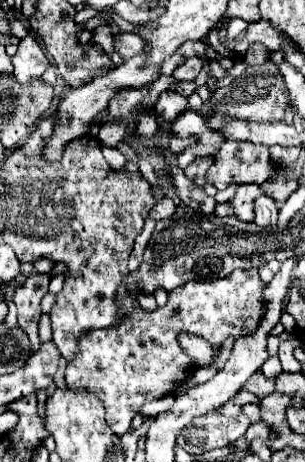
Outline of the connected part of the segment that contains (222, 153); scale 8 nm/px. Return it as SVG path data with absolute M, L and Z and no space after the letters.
M227 141L215 153L215 161L207 171L207 183L223 191L231 183L263 183L273 175L269 151L257 151L247 141Z

